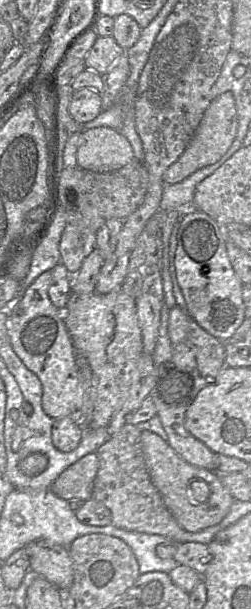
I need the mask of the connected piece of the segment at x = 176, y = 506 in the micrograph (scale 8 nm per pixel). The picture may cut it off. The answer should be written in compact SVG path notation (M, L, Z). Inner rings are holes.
M145 430L140 434L141 449L150 479L160 493L164 505L175 518L177 523L188 532L198 532L214 526L229 512L234 497L220 479L220 473L194 466L181 458L162 437ZM195 480L205 481L209 487L207 500L200 505L193 505L187 497L187 488Z

